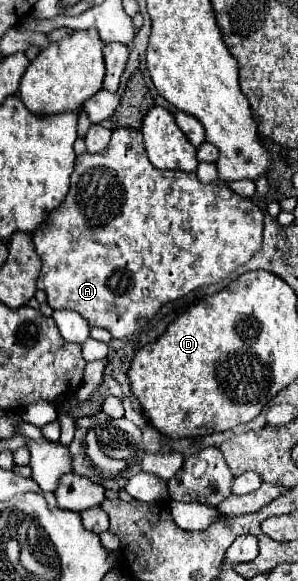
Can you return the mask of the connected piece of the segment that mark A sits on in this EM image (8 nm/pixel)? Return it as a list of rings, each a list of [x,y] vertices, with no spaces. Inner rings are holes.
[[[114,129],[112,139],[110,139],[110,143],[104,151],[100,151],[96,155],[86,151],[86,153],[76,157],[76,169],[72,173],[70,191],[68,191],[64,203],[50,213],[46,225],[40,227],[32,237],[34,247],[38,243],[38,255],[42,259],[38,289],[42,289],[48,295],[48,305],[52,309],[76,311],[88,321],[90,327],[108,329],[112,337],[124,339],[124,337],[132,335],[134,331],[138,331],[140,327],[144,327],[158,313],[158,309],[164,303],[180,299],[180,297],[188,295],[190,291],[194,291],[202,285],[218,283],[220,279],[228,277],[236,267],[244,265],[262,247],[262,221],[264,221],[264,213],[252,199],[240,197],[228,185],[222,185],[222,183],[202,185],[198,181],[196,173],[186,175],[184,171],[158,171],[156,167],[150,167],[150,161],[146,159],[146,151],[142,147],[142,133],[138,129]]]

